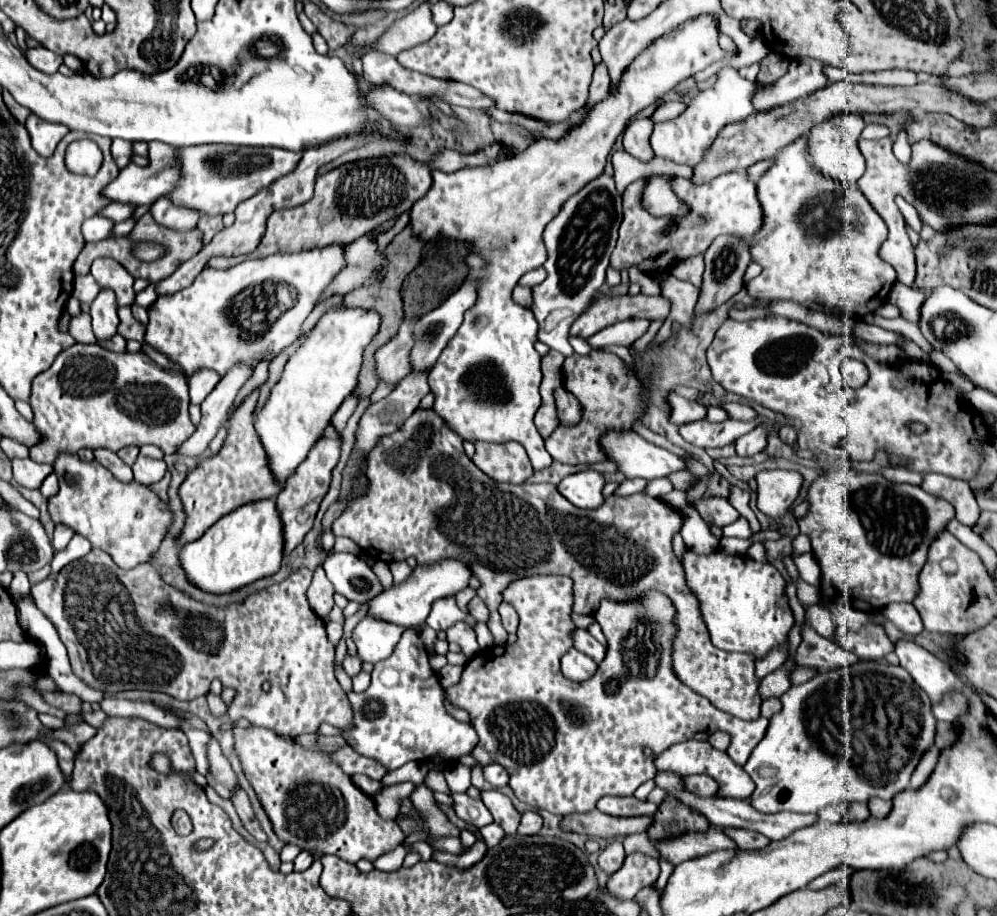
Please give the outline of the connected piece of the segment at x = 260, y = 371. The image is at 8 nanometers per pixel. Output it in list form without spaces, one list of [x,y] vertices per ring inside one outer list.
[[[272,360],[264,361],[259,363],[254,372],[253,375],[246,381],[245,385],[240,389],[237,397],[235,398],[235,401],[229,411],[229,414],[233,412],[233,409],[237,407],[237,405],[240,405],[245,397],[253,391],[253,389],[257,388],[258,385],[261,385],[264,383],[268,377],[268,368]]]

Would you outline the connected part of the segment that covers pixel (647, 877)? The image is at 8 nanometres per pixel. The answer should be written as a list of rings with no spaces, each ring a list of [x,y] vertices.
[[[631,853],[625,865],[611,875],[607,889],[617,899],[633,899],[635,893],[647,885],[655,885],[659,877],[659,861],[645,853]]]

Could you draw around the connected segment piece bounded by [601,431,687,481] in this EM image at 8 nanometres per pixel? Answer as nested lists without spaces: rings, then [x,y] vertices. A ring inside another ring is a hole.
[[[635,431],[607,433],[603,435],[601,445],[607,457],[619,465],[619,471],[627,479],[641,477],[641,479],[651,481],[657,477],[667,477],[673,471],[687,469],[681,457],[645,441]]]

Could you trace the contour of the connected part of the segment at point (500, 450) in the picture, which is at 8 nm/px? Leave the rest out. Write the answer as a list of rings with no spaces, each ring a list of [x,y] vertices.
[[[475,443],[473,463],[493,481],[521,485],[533,475],[527,451],[521,443]]]

